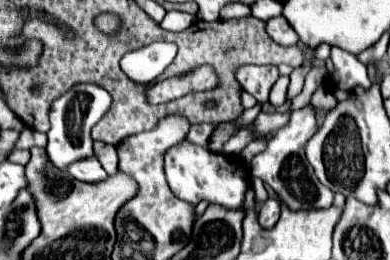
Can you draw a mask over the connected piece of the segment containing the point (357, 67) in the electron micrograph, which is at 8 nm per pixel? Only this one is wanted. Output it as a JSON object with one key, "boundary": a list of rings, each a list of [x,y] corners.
{"boundary":[[[332,46],[330,50],[330,60],[336,68],[334,76],[330,76],[330,86],[332,88],[342,88],[342,90],[352,90],[352,86],[364,86],[368,88],[370,78],[368,78],[368,68],[356,60],[354,54]]]}

